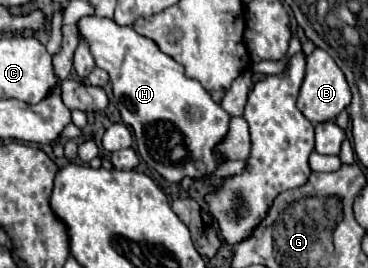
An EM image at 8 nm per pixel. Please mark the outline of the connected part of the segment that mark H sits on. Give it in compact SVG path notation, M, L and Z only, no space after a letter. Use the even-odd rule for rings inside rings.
M84 16L78 20L78 36L90 46L90 52L96 60L96 66L106 70L110 76L110 84L114 90L114 100L122 114L122 120L134 130L138 154L144 162L160 172L168 182L180 182L184 176L198 178L212 172L218 162L214 160L214 146L226 136L230 116L218 106L208 92L200 86L198 80L184 76L184 66L178 64L174 58L164 54L154 40L140 36L132 26L120 26L112 18L98 18L98 16ZM174 148L182 148L184 160L176 160Z

